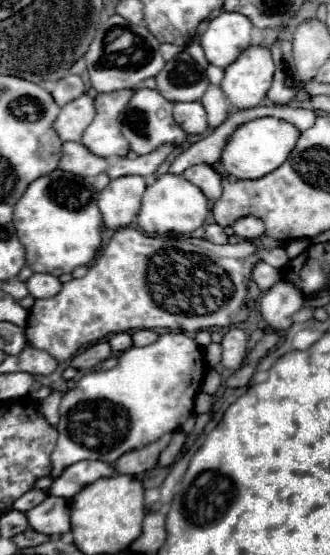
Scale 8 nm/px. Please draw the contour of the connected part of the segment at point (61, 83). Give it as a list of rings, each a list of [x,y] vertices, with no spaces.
[[[67,75],[67,77],[63,77],[63,79],[59,79],[59,81],[55,83],[51,95],[53,95],[53,99],[59,103],[59,107],[63,107],[65,103],[73,101],[75,97],[79,97],[79,95],[85,93],[85,91],[87,91],[87,89],[85,89],[81,77],[77,77],[77,75]]]

